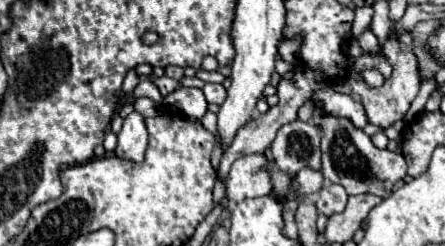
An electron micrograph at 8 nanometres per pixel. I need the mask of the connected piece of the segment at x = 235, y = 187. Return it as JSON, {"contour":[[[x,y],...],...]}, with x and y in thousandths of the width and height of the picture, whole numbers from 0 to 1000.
{"contour":[[[598,626],[539,634],[508,715],[508,797],[517,821],[548,805],[598,797],[611,780],[611,707],[602,683],[607,642]]]}

